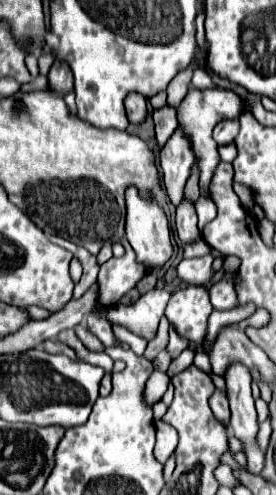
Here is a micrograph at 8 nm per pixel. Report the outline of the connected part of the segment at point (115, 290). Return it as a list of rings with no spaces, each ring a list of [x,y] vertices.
[[[121,238],[121,244],[125,246],[125,254],[121,258],[111,258],[105,264],[101,264],[99,304],[105,308],[115,306],[147,274],[147,266],[137,262],[129,242]]]

